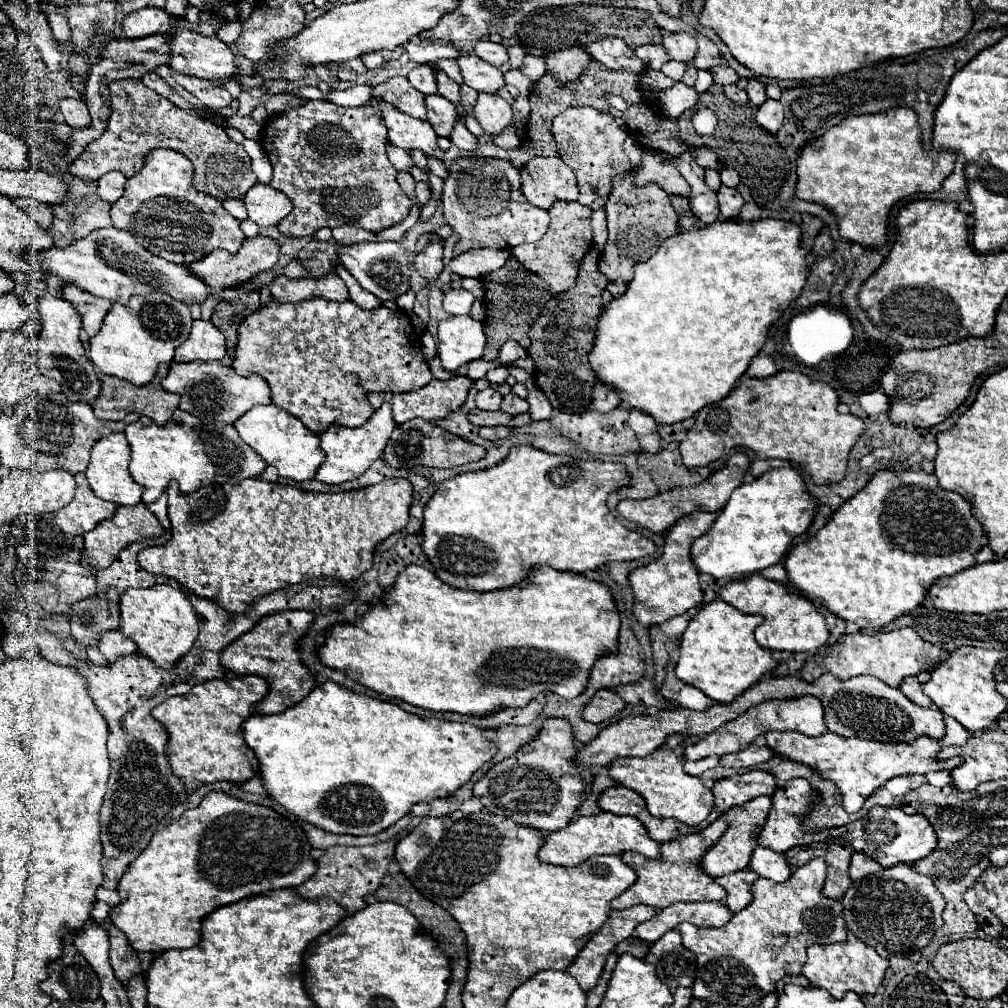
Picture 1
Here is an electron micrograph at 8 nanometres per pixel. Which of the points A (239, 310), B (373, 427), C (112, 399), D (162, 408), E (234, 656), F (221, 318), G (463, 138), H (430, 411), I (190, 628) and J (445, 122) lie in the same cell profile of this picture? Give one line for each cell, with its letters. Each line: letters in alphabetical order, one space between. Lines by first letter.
A F
B
C D
E
G
H
I
J

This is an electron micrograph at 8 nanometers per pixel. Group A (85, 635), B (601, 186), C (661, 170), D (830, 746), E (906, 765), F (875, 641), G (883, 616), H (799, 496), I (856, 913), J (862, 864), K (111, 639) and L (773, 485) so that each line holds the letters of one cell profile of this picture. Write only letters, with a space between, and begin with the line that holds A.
A
B
C
D E
F
G
H L
I
J
K

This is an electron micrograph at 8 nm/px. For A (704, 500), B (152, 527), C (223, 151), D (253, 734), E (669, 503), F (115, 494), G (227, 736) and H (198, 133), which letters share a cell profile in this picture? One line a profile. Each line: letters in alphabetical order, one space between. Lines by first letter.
A E
B
C H
D
F
G

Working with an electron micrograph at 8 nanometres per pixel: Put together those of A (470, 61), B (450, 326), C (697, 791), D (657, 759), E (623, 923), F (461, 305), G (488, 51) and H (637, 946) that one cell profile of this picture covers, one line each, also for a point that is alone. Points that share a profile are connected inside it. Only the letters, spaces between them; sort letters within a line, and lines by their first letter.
A
B
C D
E
F
G
H

